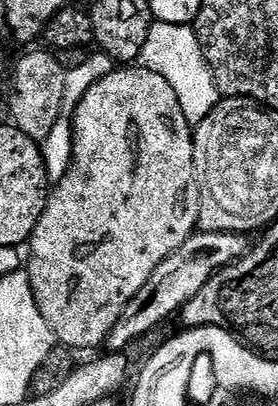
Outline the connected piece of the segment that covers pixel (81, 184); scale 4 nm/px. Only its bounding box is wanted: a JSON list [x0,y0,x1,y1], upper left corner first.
[26,66,200,350]

